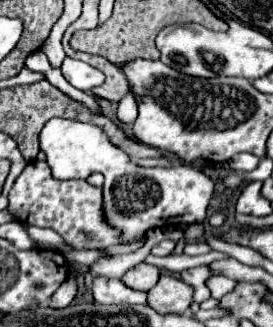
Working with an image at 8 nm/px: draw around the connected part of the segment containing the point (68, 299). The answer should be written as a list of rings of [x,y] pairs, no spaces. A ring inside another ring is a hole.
[[[69,276],[67,282],[63,282],[61,288],[55,292],[55,296],[51,296],[51,306],[65,308],[67,304],[73,302],[75,294],[77,294],[77,280],[75,280],[75,276]]]

